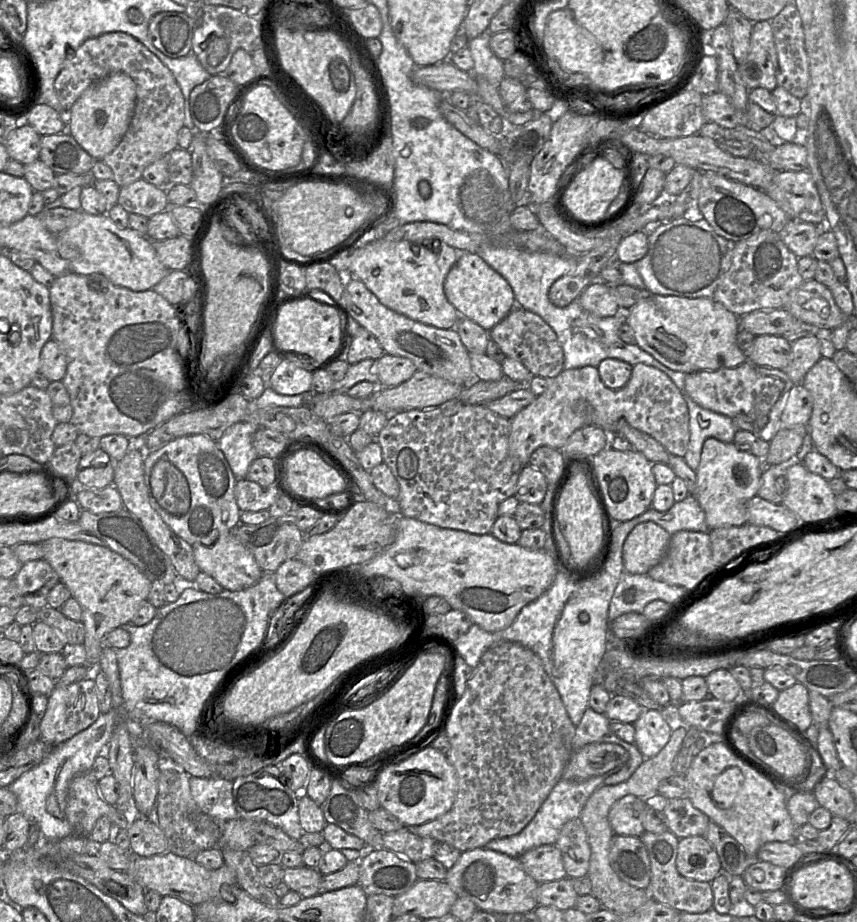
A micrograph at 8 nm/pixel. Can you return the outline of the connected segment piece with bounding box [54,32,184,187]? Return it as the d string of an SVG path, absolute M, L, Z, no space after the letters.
M110 32L86 40L62 65L54 88L65 111L93 83L124 72L136 83L136 104L129 128L117 147L102 161L111 168L119 187L142 178L144 169L167 157L178 147L178 133L184 126L184 97L171 70L145 45L124 32Z

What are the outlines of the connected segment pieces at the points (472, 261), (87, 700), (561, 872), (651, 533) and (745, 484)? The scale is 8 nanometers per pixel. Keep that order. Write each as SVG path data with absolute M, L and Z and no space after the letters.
M461 252L459 260L445 278L444 293L458 311L487 331L500 323L516 306L510 284L477 253Z
M93 674L66 686L57 686L55 683L48 697L47 709L40 718L41 739L51 746L57 746L89 727L100 713Z
M542 845L518 858L525 872L538 884L567 877L562 853L556 845Z
M652 521L635 526L623 545L624 570L647 574L666 554L671 535Z
M707 438L696 470L696 499L703 509L709 529L741 526L748 522L747 502L760 488L765 464L757 456L737 449L734 443Z

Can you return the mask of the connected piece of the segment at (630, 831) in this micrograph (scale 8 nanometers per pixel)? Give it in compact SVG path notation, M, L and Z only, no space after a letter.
M626 795L610 809L608 819L615 835L641 837L645 833L642 812L646 808L645 799Z

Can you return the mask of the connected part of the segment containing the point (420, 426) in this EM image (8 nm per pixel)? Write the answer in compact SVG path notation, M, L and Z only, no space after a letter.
M458 399L436 408L423 408L390 414L377 440L383 462L399 484L396 498L400 514L443 528L472 534L489 534L498 517L499 504L513 496L523 464L509 450L510 420L488 409L485 404L467 404Z

